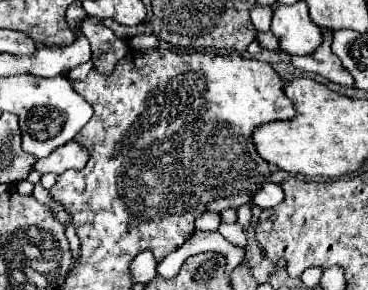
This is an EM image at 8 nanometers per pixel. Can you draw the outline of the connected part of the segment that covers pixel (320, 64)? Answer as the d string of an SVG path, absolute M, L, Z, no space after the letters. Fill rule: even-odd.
M322 31L322 43L314 53L308 55L292 55L292 65L300 71L316 73L324 79L330 79L340 85L352 85L352 75L342 67L340 59L332 53L332 31Z

